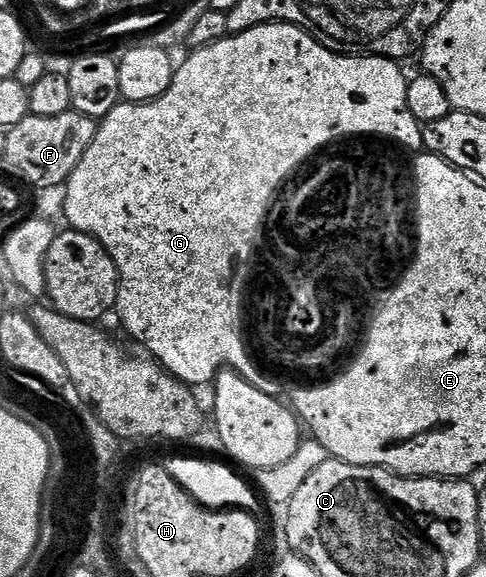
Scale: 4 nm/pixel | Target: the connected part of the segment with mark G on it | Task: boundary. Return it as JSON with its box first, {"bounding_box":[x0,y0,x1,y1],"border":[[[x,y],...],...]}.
{"bounding_box":[64,22,423,388],"border":[[[264,22],[261,26],[251,26],[248,30],[231,33],[227,37],[219,38],[216,42],[211,42],[208,46],[195,49],[193,53],[194,55],[183,66],[181,63],[175,69],[174,78],[170,81],[170,87],[156,101],[120,104],[116,108],[112,108],[112,112],[108,112],[108,116],[98,122],[96,140],[92,140],[92,148],[88,148],[88,152],[84,152],[84,160],[80,160],[80,164],[76,164],[72,176],[64,183],[64,191],[66,190],[66,218],[71,222],[69,225],[81,232],[81,234],[91,234],[116,264],[120,283],[116,314],[118,310],[119,316],[122,317],[123,328],[147,350],[143,351],[151,359],[156,360],[159,366],[164,367],[169,374],[174,375],[175,378],[180,379],[181,382],[186,383],[191,388],[199,388],[198,386],[206,385],[206,387],[209,387],[217,379],[219,372],[224,369],[246,370],[246,354],[242,354],[242,342],[238,342],[238,298],[234,291],[234,269],[236,268],[236,260],[245,250],[250,248],[250,242],[254,242],[254,234],[258,234],[258,222],[262,222],[262,210],[266,210],[266,202],[270,199],[270,190],[274,190],[274,186],[278,186],[278,182],[282,182],[282,174],[286,174],[286,170],[290,170],[290,166],[294,166],[294,162],[298,162],[298,158],[306,158],[306,154],[310,154],[310,150],[314,150],[314,146],[322,146],[322,142],[326,142],[326,138],[330,138],[334,134],[350,134],[350,130],[378,130],[378,134],[394,134],[394,138],[402,138],[402,142],[410,142],[410,146],[423,146],[423,123],[418,122],[416,116],[412,116],[412,112],[408,108],[408,78],[407,75],[402,75],[402,70],[398,67],[401,65],[395,59],[355,56],[349,52],[329,50],[327,46],[316,41],[312,35],[301,30],[299,26],[290,25],[289,22]]]}

